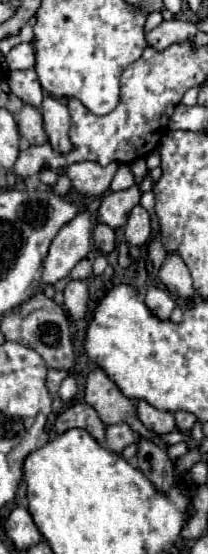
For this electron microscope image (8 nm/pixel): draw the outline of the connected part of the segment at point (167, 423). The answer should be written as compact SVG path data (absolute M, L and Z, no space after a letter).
M139 401L137 405L137 415L139 415L139 421L155 431L155 433L171 433L175 431L175 417L173 413L169 411L161 411L161 409L155 409L153 405L149 405L147 401Z

